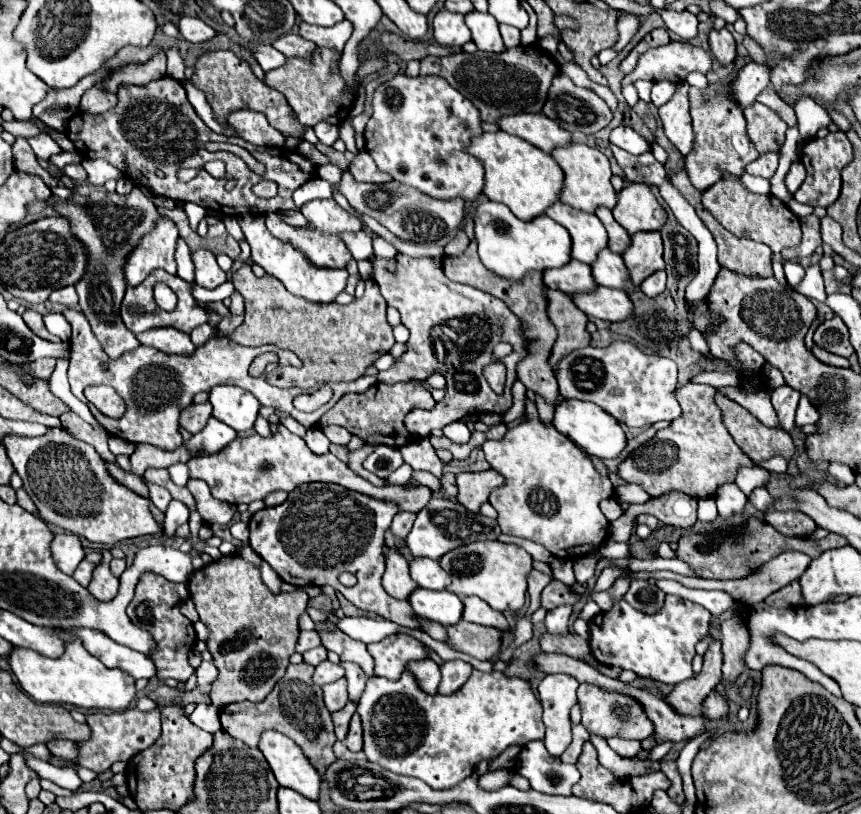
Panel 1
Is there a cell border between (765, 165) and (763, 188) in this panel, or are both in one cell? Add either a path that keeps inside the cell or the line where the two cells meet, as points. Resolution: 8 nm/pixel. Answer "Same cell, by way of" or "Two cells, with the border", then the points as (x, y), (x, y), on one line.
Two cells, with the border (745, 171), (748, 172), (748, 174), (753, 174), (754, 176), (769, 179)

